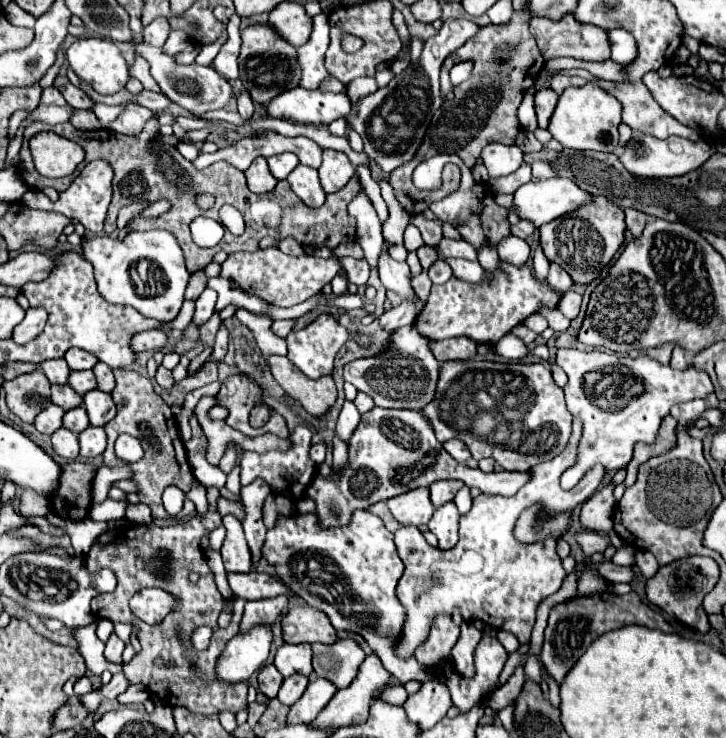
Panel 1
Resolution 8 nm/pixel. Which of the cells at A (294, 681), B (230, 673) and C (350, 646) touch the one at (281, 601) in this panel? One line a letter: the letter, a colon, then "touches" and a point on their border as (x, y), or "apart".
A: apart
B: touches (255, 627)
C: apart

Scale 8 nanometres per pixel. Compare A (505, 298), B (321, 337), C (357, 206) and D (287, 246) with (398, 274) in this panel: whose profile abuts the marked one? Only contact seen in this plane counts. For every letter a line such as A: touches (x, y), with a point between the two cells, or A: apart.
A: touches (421, 311)
B: apart
C: touches (380, 254)
D: apart

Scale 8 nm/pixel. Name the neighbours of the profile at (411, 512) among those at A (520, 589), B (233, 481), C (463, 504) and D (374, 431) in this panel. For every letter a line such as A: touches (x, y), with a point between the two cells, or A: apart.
A: touches (410, 525)
B: apart
C: apart
D: touches (407, 491)

